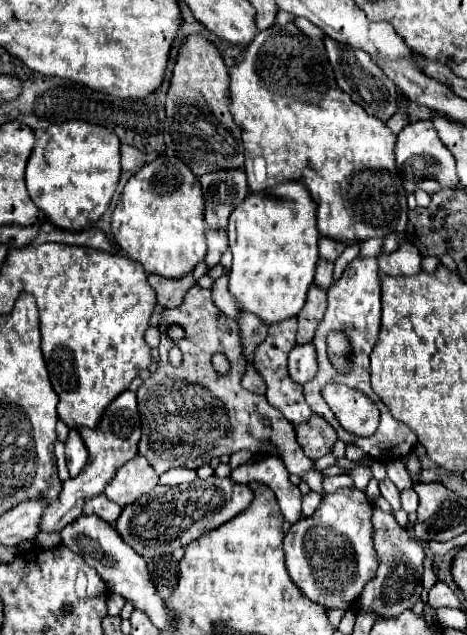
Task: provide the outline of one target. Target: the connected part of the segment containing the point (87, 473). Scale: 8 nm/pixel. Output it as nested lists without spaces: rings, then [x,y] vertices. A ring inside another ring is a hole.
[[[124,391],[122,395],[118,395],[110,403],[110,407],[104,411],[104,419],[100,421],[100,427],[96,427],[96,429],[78,427],[78,433],[82,435],[82,439],[86,443],[88,463],[80,471],[80,475],[64,481],[64,489],[60,493],[60,499],[56,503],[52,503],[52,507],[48,507],[42,515],[40,531],[46,531],[46,533],[62,531],[68,523],[72,523],[72,519],[80,517],[84,501],[94,497],[94,495],[100,495],[104,491],[104,487],[114,479],[116,471],[138,453],[140,413],[138,413],[138,407],[136,407],[136,393]]]

